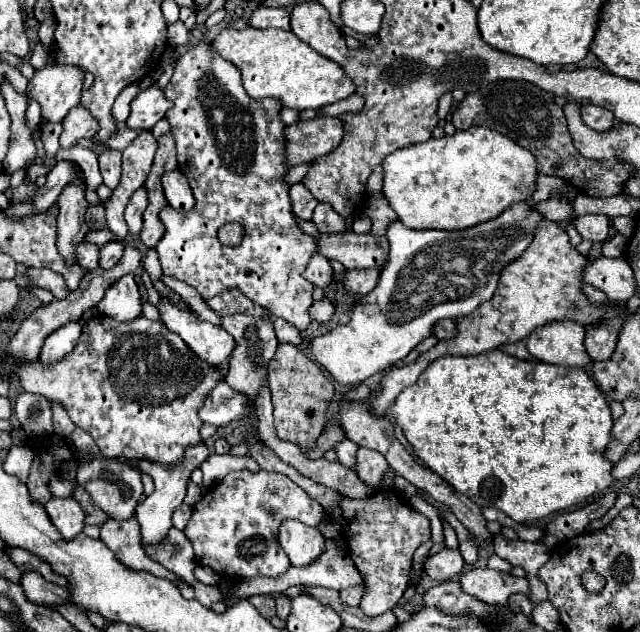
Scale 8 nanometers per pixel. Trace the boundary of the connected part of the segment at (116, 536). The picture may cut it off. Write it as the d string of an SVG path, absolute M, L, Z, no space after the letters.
M136 517L118 521L118 519L108 519L102 525L102 533L100 539L116 553L116 557L130 569L144 569L152 575L158 577L166 577L174 583L178 583L180 579L174 577L168 569L164 569L162 565L158 565L156 561L152 561L150 557L146 557L144 547L142 547L142 535L140 535L140 525L136 521Z

